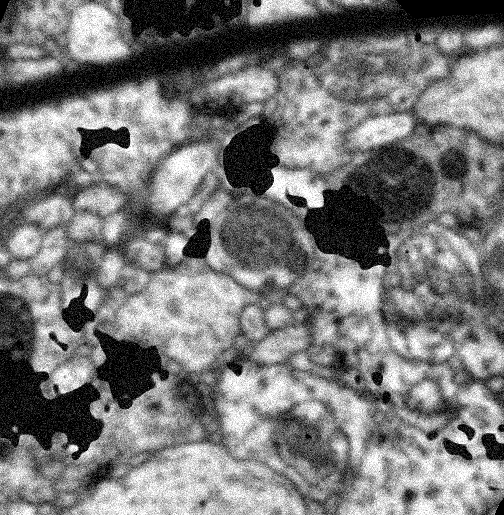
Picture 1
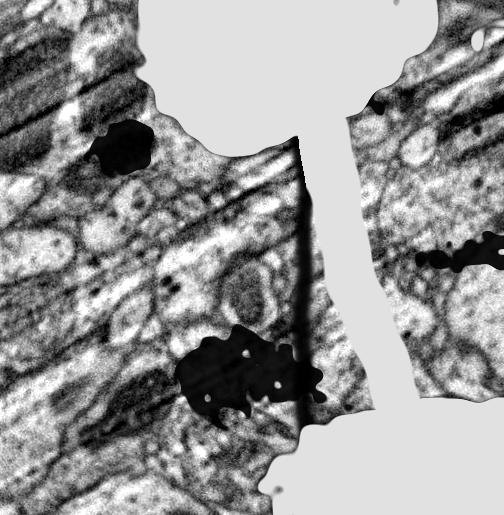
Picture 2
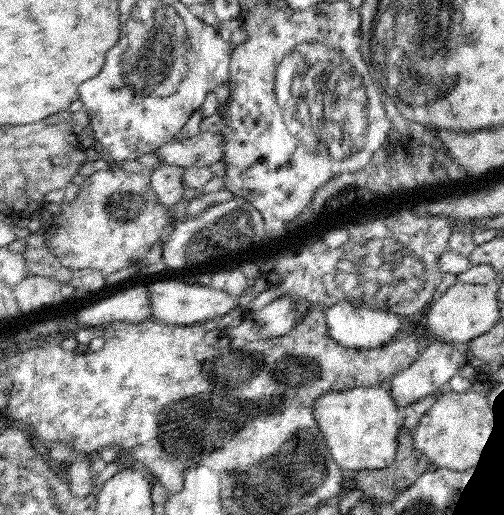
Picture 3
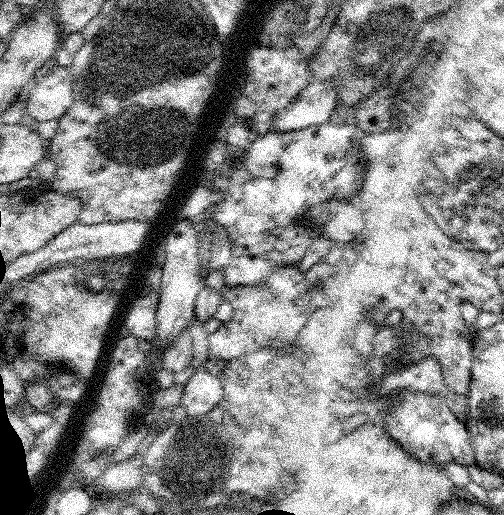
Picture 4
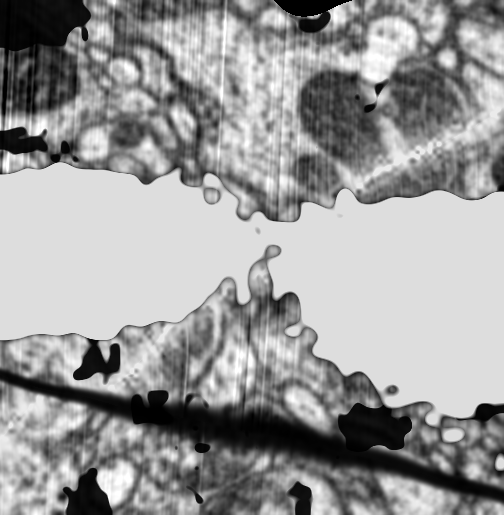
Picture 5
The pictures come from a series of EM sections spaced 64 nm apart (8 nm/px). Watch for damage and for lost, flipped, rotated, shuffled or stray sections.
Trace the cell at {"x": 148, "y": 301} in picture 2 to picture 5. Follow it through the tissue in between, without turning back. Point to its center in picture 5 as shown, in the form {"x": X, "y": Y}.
{"x": 297, "y": 399}

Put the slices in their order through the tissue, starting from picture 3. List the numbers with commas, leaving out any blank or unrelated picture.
3, 1, 5, 2, 4

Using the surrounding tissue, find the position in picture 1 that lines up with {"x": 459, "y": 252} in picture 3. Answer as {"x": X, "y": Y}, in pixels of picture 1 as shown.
{"x": 444, "y": 37}

